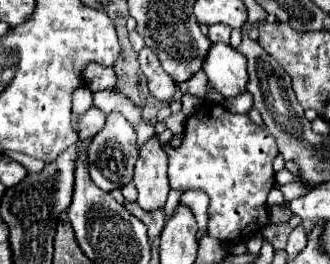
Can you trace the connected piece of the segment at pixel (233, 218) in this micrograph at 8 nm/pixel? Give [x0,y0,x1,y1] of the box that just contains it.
[162,102,278,242]

